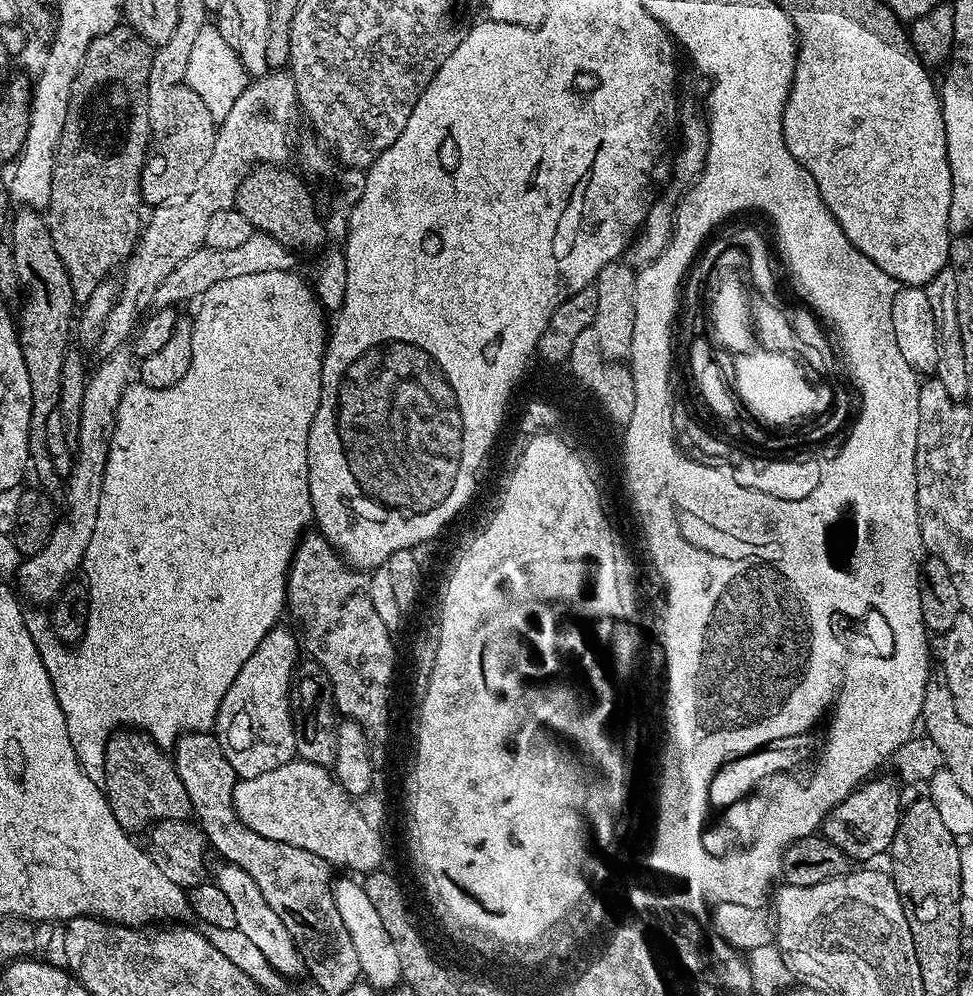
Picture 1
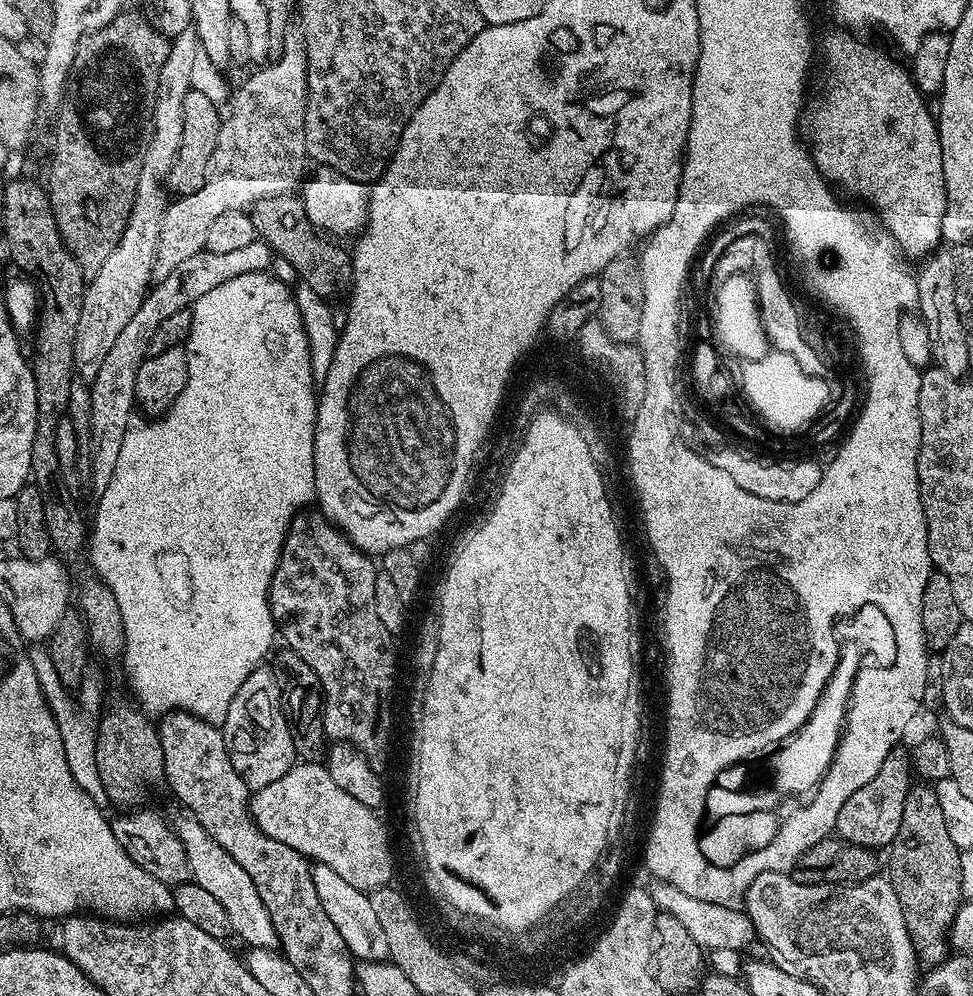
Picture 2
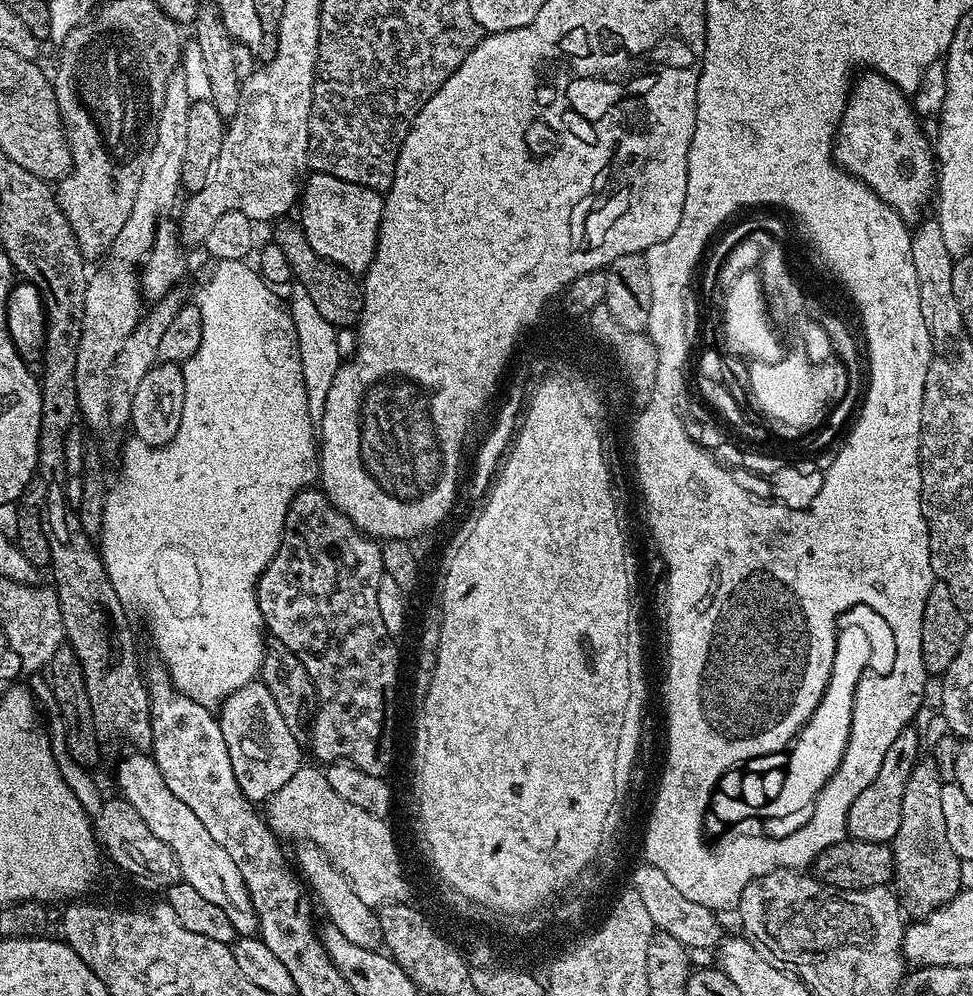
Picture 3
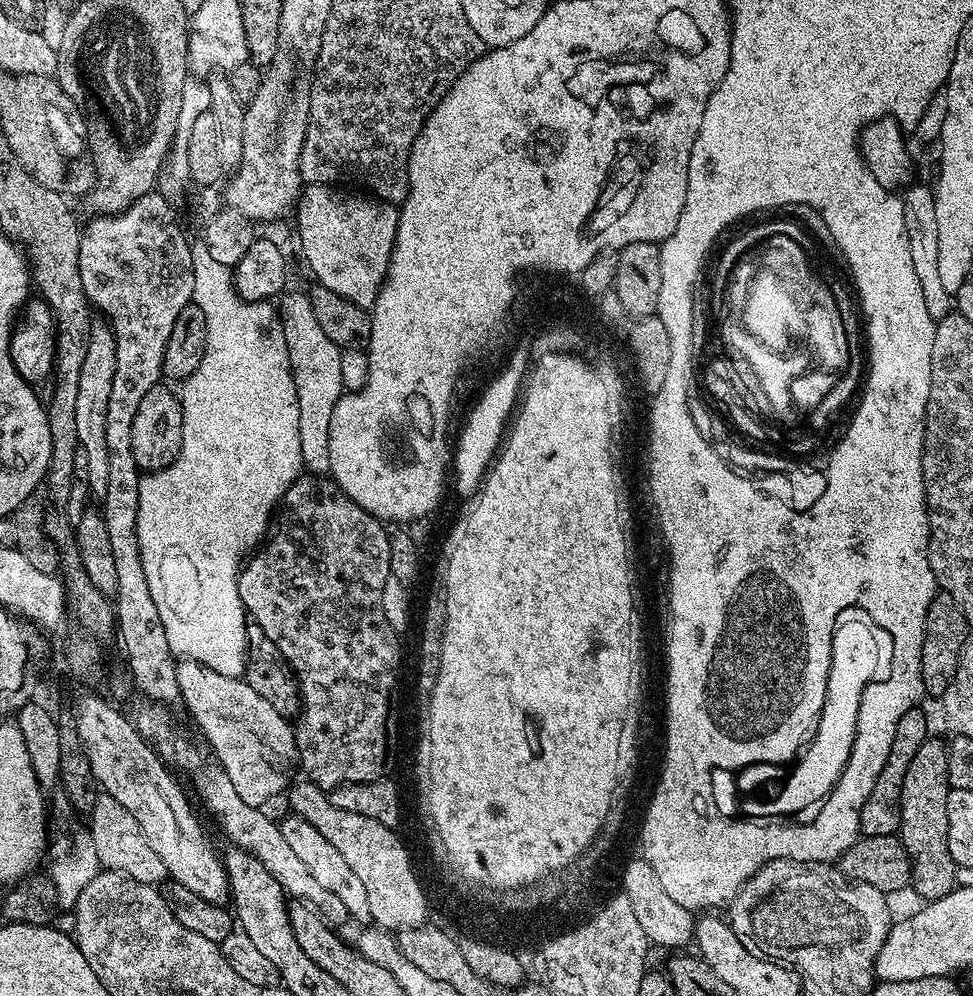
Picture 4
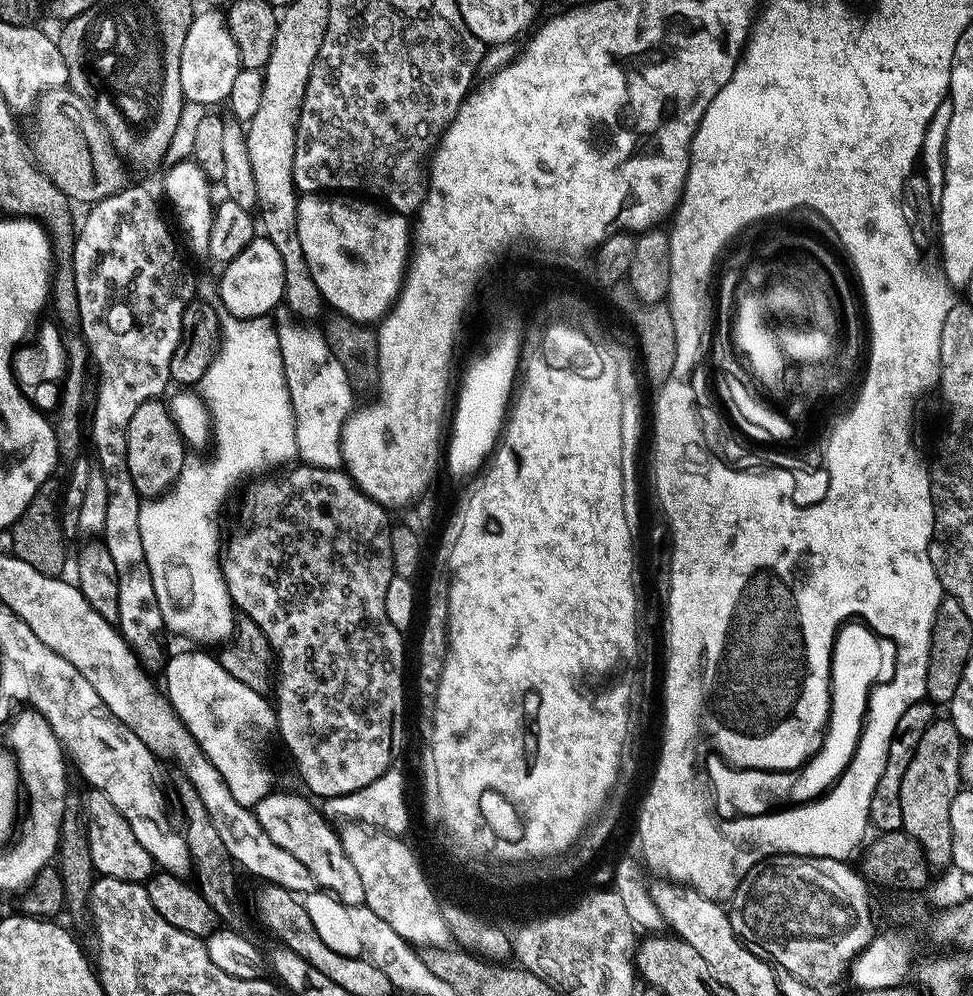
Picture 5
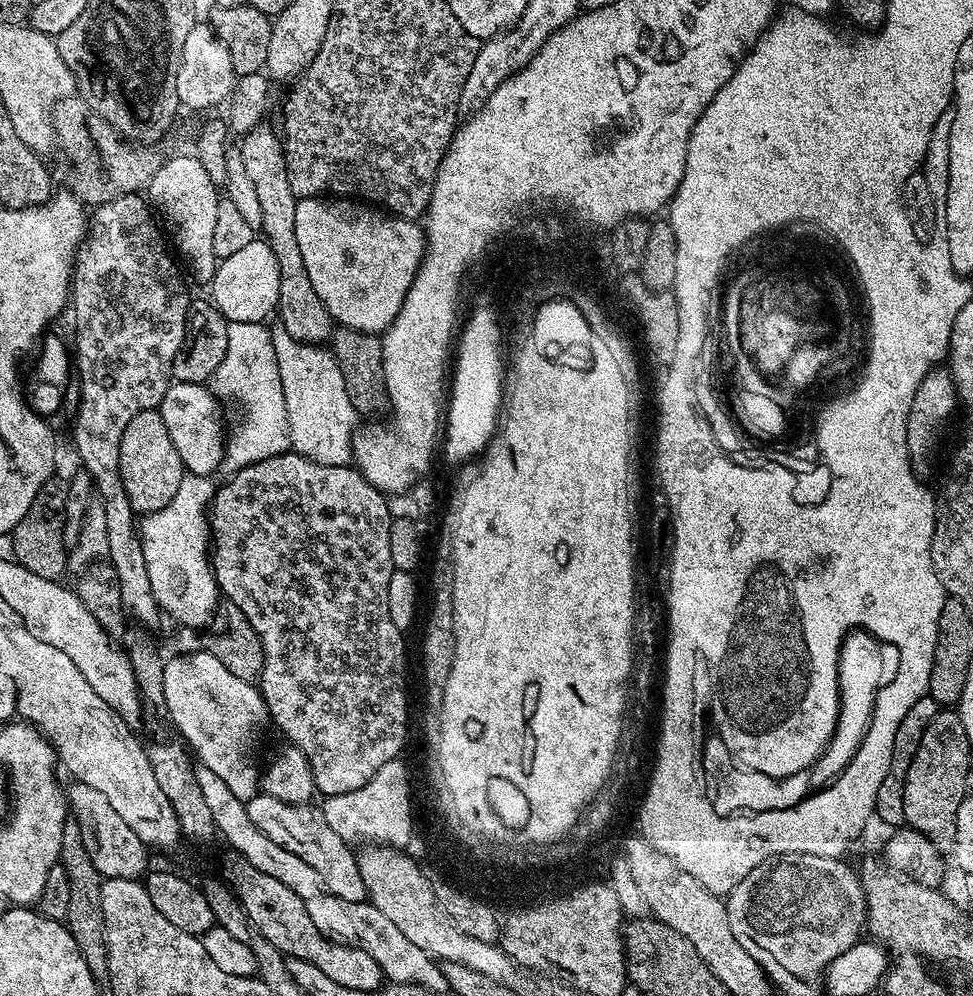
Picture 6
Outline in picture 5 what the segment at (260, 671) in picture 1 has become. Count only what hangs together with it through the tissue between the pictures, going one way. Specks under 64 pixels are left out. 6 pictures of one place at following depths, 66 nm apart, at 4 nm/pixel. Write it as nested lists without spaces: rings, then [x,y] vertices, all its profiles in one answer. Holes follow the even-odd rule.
[[[196,650],[200,652],[180,652],[177,656],[169,655],[162,669],[164,680],[168,683],[166,695],[172,708],[180,717],[182,722],[190,730],[190,734],[202,746],[206,758],[214,762],[218,774],[222,774],[222,782],[234,794],[234,802],[242,806],[255,809],[262,798],[266,798],[274,791],[272,784],[272,772],[268,769],[268,764],[264,761],[264,755],[268,752],[268,743],[271,742],[272,736],[277,735],[276,727],[276,710],[271,703],[268,704],[261,693],[250,690],[246,682],[234,678],[224,669],[215,655],[211,656],[211,651]]]

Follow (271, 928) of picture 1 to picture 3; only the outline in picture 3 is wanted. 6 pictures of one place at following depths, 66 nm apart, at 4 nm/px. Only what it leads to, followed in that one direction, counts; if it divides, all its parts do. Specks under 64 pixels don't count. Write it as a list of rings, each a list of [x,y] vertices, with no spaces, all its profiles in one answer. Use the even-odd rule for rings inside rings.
[[[140,750],[131,754],[133,756],[126,757],[116,768],[119,795],[128,800],[130,806],[134,806],[137,814],[150,826],[150,830],[154,830],[154,834],[162,838],[166,846],[170,846],[180,867],[183,883],[194,886],[198,894],[204,895],[210,902],[226,910],[230,922],[234,922],[234,930],[240,936],[253,935],[259,929],[260,923],[250,894],[246,890],[246,882],[242,880],[242,870],[234,866],[234,858],[226,854],[221,844],[214,842],[210,830],[206,830],[206,826],[198,822],[198,814],[194,814],[194,810],[190,810],[190,806],[186,806],[182,798],[177,798],[170,786],[166,786],[151,755]]]

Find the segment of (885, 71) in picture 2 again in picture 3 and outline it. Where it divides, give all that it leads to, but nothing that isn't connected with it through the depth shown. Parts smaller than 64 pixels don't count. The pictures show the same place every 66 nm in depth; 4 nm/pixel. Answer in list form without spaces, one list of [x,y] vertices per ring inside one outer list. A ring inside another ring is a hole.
[[[868,70],[850,89],[848,105],[834,137],[834,159],[900,216],[919,217],[938,180],[938,164],[930,136],[920,129],[913,101],[886,77]]]

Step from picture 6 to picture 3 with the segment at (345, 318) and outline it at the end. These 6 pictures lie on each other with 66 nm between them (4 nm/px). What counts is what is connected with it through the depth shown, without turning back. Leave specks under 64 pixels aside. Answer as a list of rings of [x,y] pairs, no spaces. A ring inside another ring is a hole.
[[[312,172],[302,185],[298,212],[299,208],[298,227],[319,256],[350,273],[367,273],[376,253],[380,223],[384,217],[384,196],[381,193],[334,178],[334,174]]]

